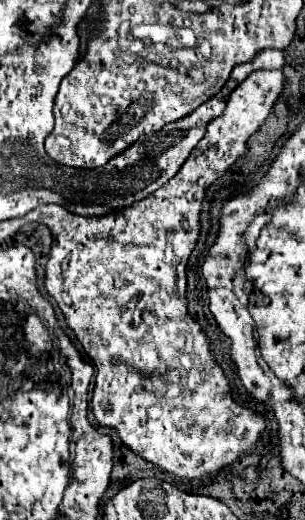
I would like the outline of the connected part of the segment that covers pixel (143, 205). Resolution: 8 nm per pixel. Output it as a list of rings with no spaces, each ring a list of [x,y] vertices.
[[[261,70],[261,72],[251,72],[231,94],[229,94],[229,100],[227,100],[227,106],[225,106],[225,112],[221,116],[217,116],[217,120],[211,120],[209,126],[207,126],[207,132],[205,136],[199,140],[197,148],[193,150],[193,154],[189,154],[189,160],[185,160],[185,164],[181,166],[181,170],[177,172],[177,176],[173,176],[167,184],[163,184],[157,192],[153,192],[149,196],[149,200],[141,200],[137,202],[137,208],[135,210],[129,210],[129,208],[123,208],[119,214],[113,214],[113,216],[107,216],[107,218],[83,218],[83,216],[73,216],[69,210],[57,206],[57,204],[47,204],[47,206],[41,206],[41,208],[35,208],[31,210],[29,214],[25,214],[23,218],[17,218],[17,230],[27,222],[39,222],[39,224],[47,224],[47,228],[51,230],[53,234],[53,248],[51,248],[51,258],[47,262],[47,270],[45,270],[45,288],[47,292],[55,298],[55,302],[59,304],[59,308],[63,310],[65,318],[67,318],[67,324],[69,328],[75,332],[75,336],[79,338],[79,342],[83,344],[87,356],[93,360],[95,368],[97,368],[97,380],[95,380],[95,394],[93,394],[93,412],[95,412],[95,418],[101,426],[109,426],[109,428],[115,428],[123,440],[125,446],[129,446],[133,452],[137,452],[139,456],[143,456],[145,460],[161,466],[163,470],[169,470],[173,472],[175,476],[179,478],[205,478],[205,476],[211,476],[211,474],[217,474],[221,468],[229,466],[231,462],[235,462],[237,458],[241,458],[245,452],[251,452],[253,450],[253,444],[257,442],[259,434],[263,432],[265,428],[265,420],[263,416],[259,416],[257,412],[252,411],[246,407],[237,405],[232,398],[231,389],[228,379],[223,369],[218,364],[205,364],[201,360],[201,356],[195,354],[195,342],[203,342],[205,336],[199,334],[199,328],[195,326],[195,322],[189,322],[189,320],[179,320],[179,316],[183,314],[185,318],[185,310],[181,310],[181,306],[185,306],[185,300],[181,300],[177,304],[177,296],[179,294],[185,294],[185,286],[187,286],[187,276],[185,276],[185,266],[187,266],[187,260],[189,260],[189,254],[191,250],[195,248],[197,244],[197,236],[199,236],[199,212],[201,212],[201,202],[203,202],[203,196],[205,196],[205,190],[207,186],[221,178],[221,174],[241,156],[245,154],[245,142],[247,138],[265,122],[265,118],[269,116],[271,112],[271,106],[275,102],[275,98],[281,94],[283,90],[283,72],[281,70]]]

